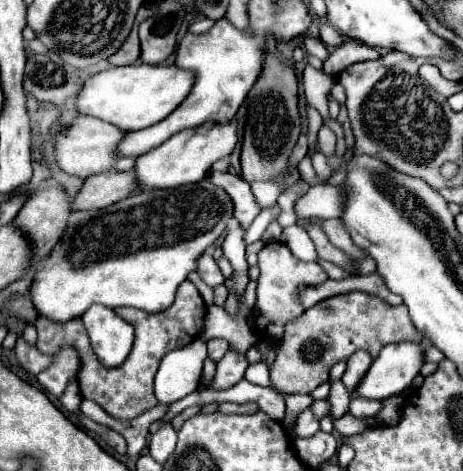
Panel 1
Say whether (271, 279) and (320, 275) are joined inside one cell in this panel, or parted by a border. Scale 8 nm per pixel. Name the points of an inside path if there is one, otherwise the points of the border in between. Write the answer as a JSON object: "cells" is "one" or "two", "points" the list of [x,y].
{"cells":"one","points":[[295,276]]}

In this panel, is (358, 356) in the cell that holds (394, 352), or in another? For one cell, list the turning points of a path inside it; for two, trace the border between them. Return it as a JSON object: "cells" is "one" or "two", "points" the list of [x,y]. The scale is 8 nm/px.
{"cells":"two","points":[[350,392],[357,388],[363,375],[366,375],[373,362],[373,358]]}

